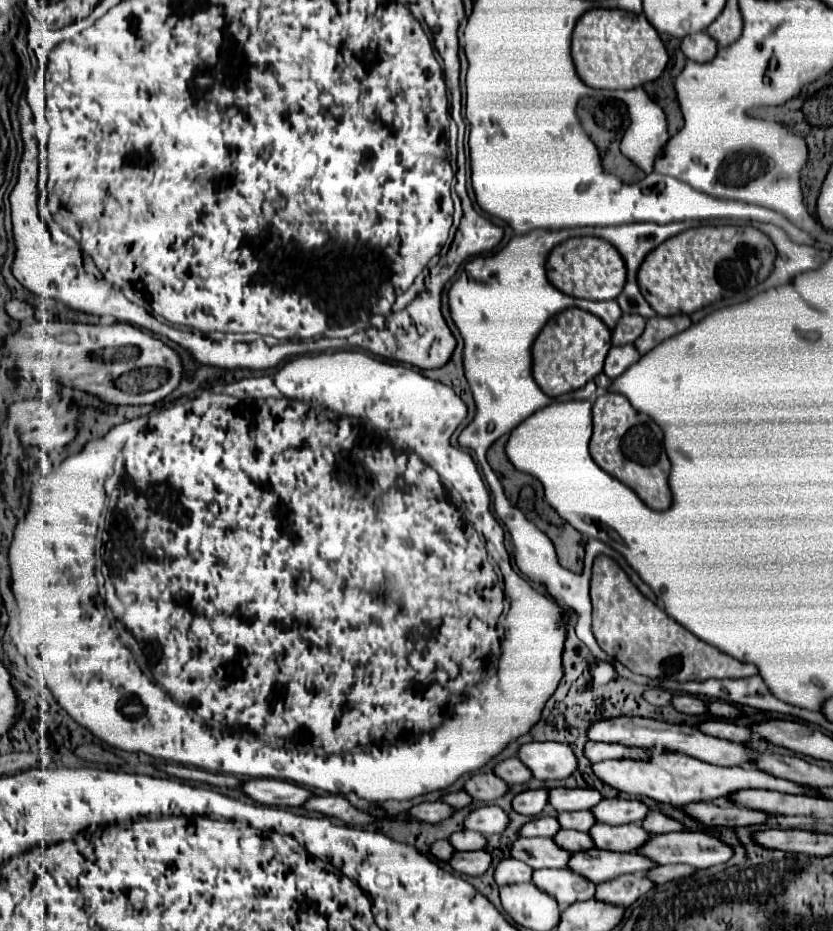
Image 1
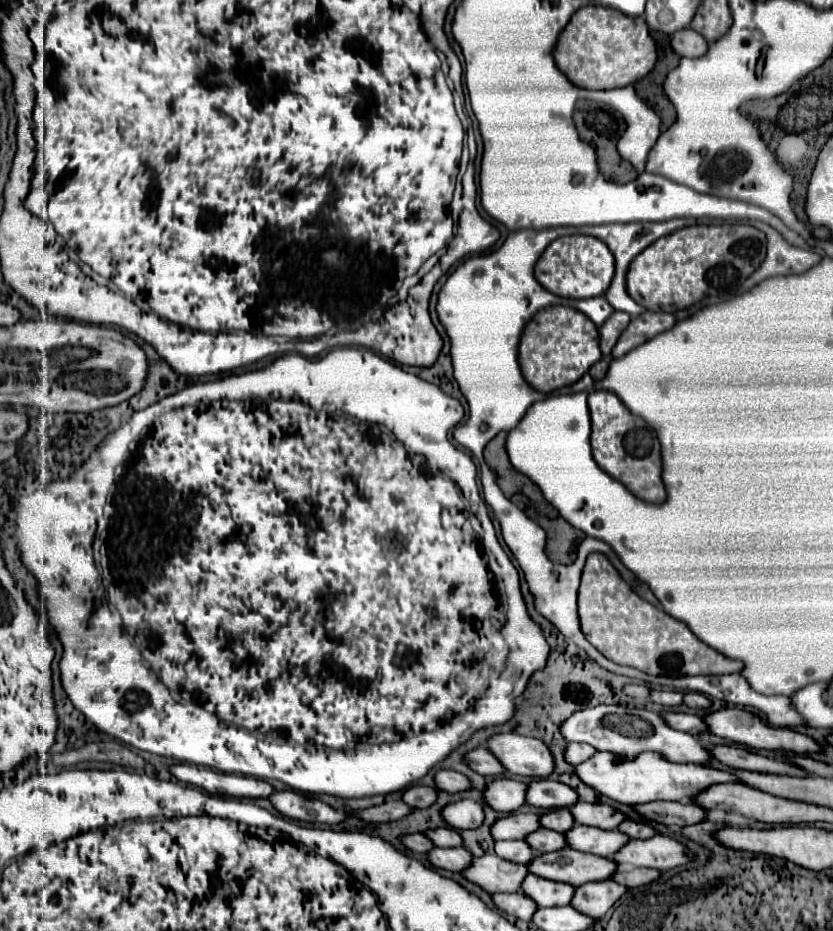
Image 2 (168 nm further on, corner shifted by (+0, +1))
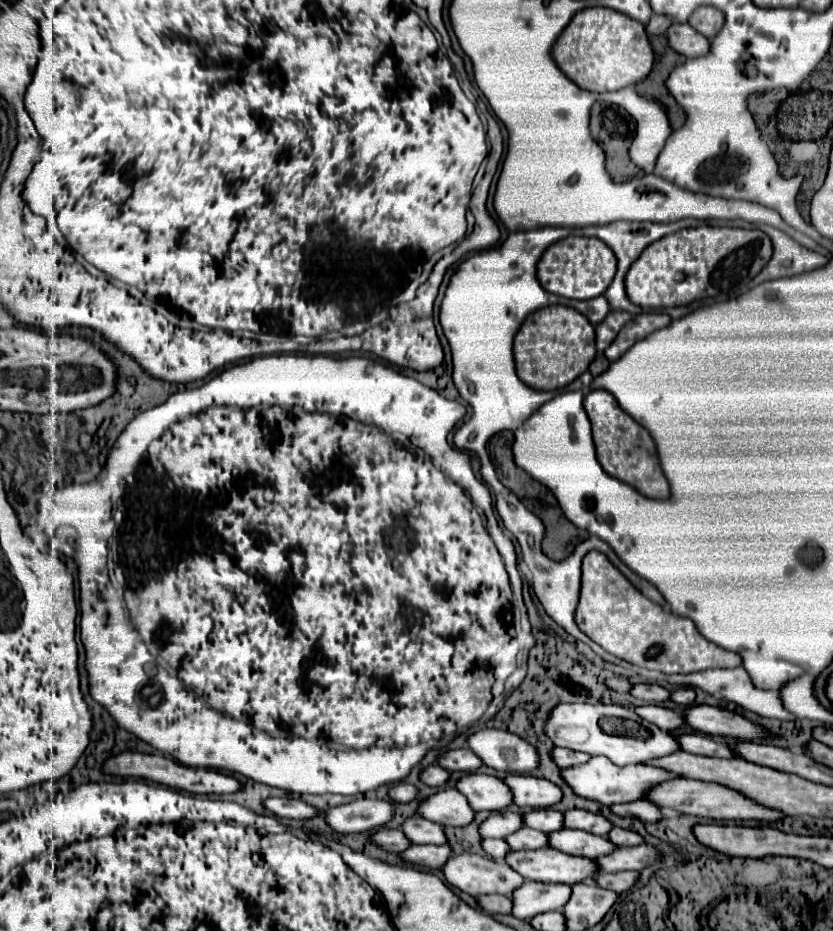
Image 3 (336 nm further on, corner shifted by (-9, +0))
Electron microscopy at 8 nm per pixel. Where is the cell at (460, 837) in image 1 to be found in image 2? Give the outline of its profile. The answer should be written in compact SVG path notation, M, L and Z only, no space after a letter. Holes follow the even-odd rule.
M451 827L427 829L427 831L423 831L423 835L427 839L431 839L433 845L437 845L437 847L459 847L461 845L461 835Z

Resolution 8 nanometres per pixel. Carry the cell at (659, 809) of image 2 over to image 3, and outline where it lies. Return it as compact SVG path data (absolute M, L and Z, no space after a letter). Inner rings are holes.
M636 800L636 802L630 802L630 804L614 804L612 812L620 814L620 816L634 816L634 818L648 822L648 824L660 822L664 818L660 806L652 804L650 800Z

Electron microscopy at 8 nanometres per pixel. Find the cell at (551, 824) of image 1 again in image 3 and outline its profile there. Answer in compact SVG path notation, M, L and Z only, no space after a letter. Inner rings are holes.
M504 810L504 812L494 812L486 822L480 826L480 834L484 838L506 838L512 832L518 832L524 826L524 818L520 812Z

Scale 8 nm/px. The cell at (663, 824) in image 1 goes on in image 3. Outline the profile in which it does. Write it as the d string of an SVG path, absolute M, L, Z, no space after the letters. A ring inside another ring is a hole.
M614 826L608 834L608 838L616 844L616 846L636 846L636 844L642 844L644 838L638 834L638 832L632 832L632 830L624 830L624 828L618 828Z

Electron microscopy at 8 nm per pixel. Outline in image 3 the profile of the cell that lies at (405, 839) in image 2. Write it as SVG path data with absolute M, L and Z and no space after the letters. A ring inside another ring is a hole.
M388 828L374 834L374 842L378 846L384 846L390 852L404 852L406 848L412 846L412 842L404 836L402 830L388 830Z

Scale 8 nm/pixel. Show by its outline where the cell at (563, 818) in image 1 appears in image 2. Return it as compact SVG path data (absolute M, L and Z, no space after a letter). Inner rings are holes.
M551 809L547 813L543 813L539 817L539 825L545 827L545 829L553 829L553 831L559 831L559 833L565 833L571 829L575 821L571 819L571 813L569 809Z

